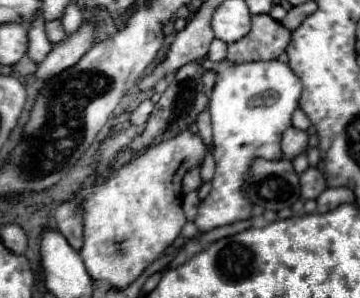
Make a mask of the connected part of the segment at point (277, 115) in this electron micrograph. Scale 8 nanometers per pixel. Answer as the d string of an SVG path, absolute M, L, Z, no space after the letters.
M220 61L218 81L214 85L210 115L212 115L212 139L216 173L212 177L212 191L202 201L196 217L196 227L206 233L222 225L230 225L238 219L250 217L250 201L242 195L242 179L256 157L282 159L280 137L290 127L292 113L298 109L302 91L300 79L282 61L258 61L258 63L230 63Z

